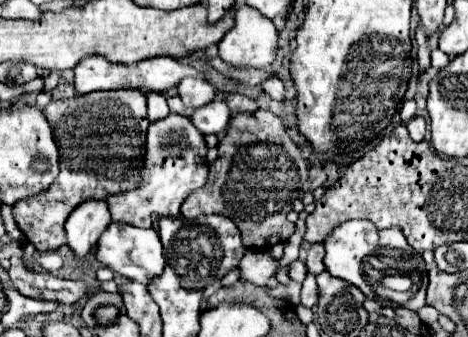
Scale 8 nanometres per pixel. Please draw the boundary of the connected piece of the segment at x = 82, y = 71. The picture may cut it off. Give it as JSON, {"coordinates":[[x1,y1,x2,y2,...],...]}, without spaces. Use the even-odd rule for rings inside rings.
{"coordinates":[[90,55,90,57,84,57,78,63,78,67,74,67,74,89,78,95,102,91,102,89,130,89,130,87,164,93,166,89,178,85,188,75,206,79,204,73,200,73,192,65,184,65,182,61,178,61,174,57,154,57,154,59,144,59,144,61,132,63,132,65,118,65,118,63,110,63,108,59,100,57,100,55]]}

